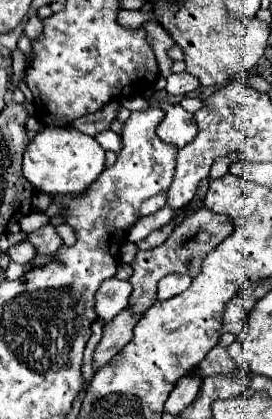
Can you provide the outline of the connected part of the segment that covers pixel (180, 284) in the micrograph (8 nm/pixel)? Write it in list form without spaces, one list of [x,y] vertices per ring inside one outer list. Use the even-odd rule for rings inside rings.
[[[171,274],[161,278],[159,282],[159,290],[157,290],[157,300],[167,300],[173,298],[177,294],[181,294],[183,290],[187,290],[191,284],[191,276],[187,274]]]

